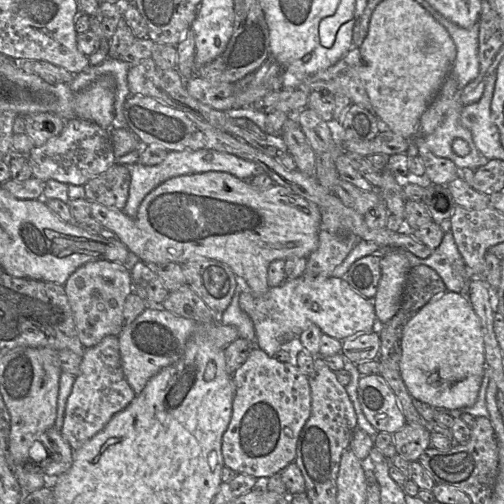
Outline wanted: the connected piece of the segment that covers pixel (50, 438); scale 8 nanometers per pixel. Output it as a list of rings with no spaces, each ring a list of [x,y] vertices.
[[[52,427],[41,434],[39,441],[47,448],[48,457],[40,463],[33,464],[40,465],[45,474],[49,477],[58,477],[67,472],[73,463],[73,450],[69,443],[63,438],[61,431],[58,431],[55,427]]]

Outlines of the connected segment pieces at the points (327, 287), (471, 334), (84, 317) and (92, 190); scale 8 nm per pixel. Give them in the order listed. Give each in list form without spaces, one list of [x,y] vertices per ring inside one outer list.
[[[302,275],[286,280],[281,286],[270,287],[262,296],[242,291],[239,305],[253,322],[256,347],[270,357],[275,357],[287,339],[299,337],[312,324],[317,325],[324,334],[342,342],[378,328],[373,300],[356,292],[345,278],[308,279]]]
[[[446,291],[422,307],[406,324],[401,338],[400,374],[415,400],[437,410],[458,410],[473,406],[486,373],[485,346],[481,321],[467,296]]]
[[[110,261],[89,262],[70,276],[64,289],[85,349],[97,345],[106,336],[119,336],[124,327],[124,303],[133,291],[131,273],[126,265]]]
[[[115,164],[108,171],[94,177],[83,186],[86,199],[111,209],[123,211],[129,196],[130,181],[128,168]]]

